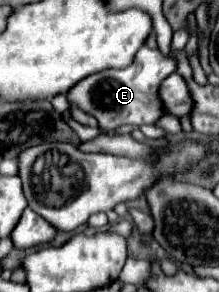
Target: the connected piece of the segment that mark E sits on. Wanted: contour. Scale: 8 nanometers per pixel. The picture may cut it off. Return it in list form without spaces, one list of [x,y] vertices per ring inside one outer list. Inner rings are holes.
[[[140,48],[130,66],[120,70],[104,70],[84,78],[70,90],[68,100],[70,104],[96,116],[100,128],[106,128],[106,130],[114,130],[118,126],[156,124],[164,116],[162,102],[158,102],[158,86],[174,70],[176,70],[174,58],[164,58],[160,50]]]

